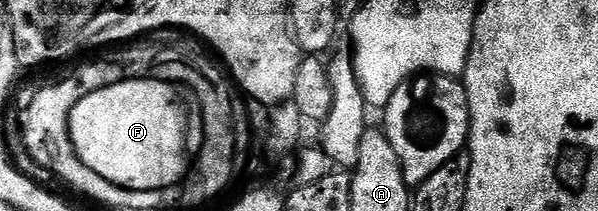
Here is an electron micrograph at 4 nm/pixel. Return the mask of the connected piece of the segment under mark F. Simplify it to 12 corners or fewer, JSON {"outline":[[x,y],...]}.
{"outline":[[124,77],[74,105],[98,177],[175,187],[202,124],[179,86]]}

